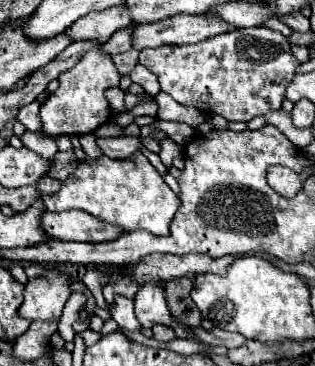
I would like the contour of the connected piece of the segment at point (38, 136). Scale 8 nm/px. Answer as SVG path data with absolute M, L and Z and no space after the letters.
M25 131L23 137L21 137L23 145L33 149L35 153L39 153L41 157L45 159L53 159L53 155L57 153L57 145L55 145L55 139L43 135L43 133L35 133L35 131Z

